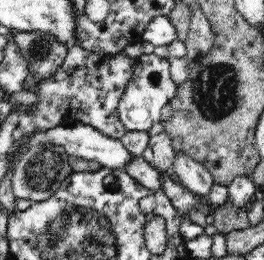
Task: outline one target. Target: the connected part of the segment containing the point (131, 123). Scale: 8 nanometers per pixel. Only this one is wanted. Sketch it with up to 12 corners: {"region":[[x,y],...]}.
{"region":[[154,54],[135,60],[119,99],[127,131],[160,120],[177,86]]}

